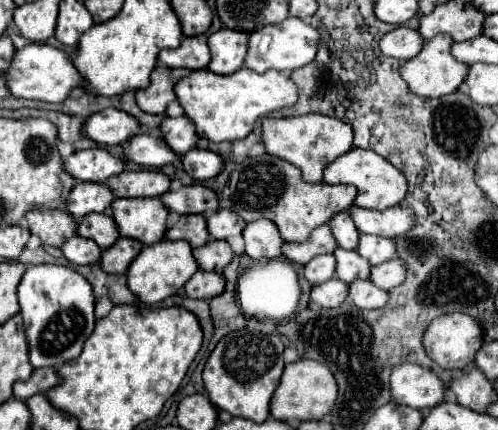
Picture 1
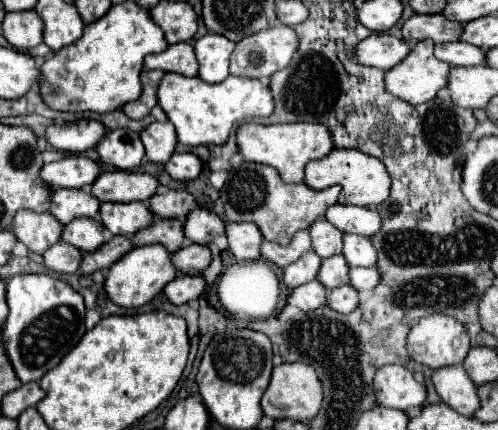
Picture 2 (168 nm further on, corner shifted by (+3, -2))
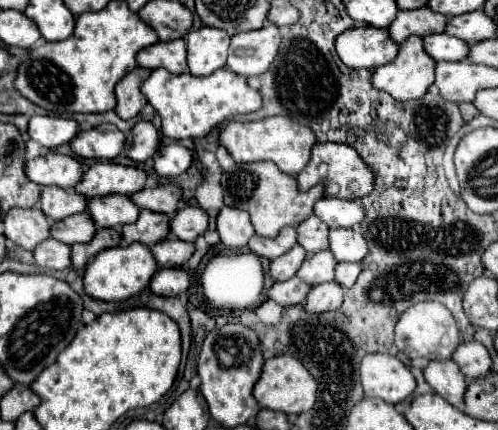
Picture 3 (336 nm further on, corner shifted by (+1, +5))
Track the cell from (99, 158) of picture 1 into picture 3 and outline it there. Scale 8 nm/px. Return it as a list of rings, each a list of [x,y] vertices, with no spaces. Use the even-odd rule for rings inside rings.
[[[48,153],[26,161],[26,175],[30,181],[38,185],[58,185],[58,187],[74,187],[84,173],[84,165],[80,159],[60,153]]]

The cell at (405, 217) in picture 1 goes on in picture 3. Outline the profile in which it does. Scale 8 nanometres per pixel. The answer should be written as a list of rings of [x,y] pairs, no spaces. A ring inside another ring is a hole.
[[[322,197],[314,205],[314,215],[318,215],[330,227],[358,227],[364,221],[364,209],[360,201],[332,197]]]

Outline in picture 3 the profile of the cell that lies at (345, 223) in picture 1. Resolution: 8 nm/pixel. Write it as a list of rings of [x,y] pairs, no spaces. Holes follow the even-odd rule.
[[[308,217],[306,221],[302,221],[298,227],[298,243],[308,251],[308,255],[314,255],[322,249],[328,249],[330,243],[328,243],[328,225],[320,219],[320,217]]]

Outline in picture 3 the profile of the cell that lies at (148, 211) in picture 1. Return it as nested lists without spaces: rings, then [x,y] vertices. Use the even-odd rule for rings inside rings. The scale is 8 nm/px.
[[[106,195],[88,199],[88,213],[98,227],[120,229],[126,223],[134,223],[140,209],[126,195]]]

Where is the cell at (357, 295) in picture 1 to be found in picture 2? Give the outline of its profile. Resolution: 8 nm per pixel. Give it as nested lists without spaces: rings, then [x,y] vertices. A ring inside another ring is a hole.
[[[350,284],[334,288],[326,296],[326,306],[330,310],[340,312],[340,314],[348,314],[348,312],[352,312],[358,306],[358,292],[352,290]]]

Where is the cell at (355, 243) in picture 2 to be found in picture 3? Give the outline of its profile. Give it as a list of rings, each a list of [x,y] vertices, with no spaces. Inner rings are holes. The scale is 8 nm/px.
[[[330,229],[330,251],[336,261],[362,261],[368,255],[366,239],[358,229]]]

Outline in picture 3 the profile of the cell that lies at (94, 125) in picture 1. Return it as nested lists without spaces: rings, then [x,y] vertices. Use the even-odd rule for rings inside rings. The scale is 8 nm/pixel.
[[[36,115],[30,119],[30,125],[28,125],[28,135],[48,149],[56,149],[64,143],[70,143],[78,131],[80,131],[80,125],[74,119],[64,119],[64,117]]]

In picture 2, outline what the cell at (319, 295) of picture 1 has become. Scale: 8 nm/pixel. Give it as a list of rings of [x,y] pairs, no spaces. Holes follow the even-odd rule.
[[[318,280],[296,286],[286,298],[286,302],[290,306],[296,306],[296,308],[300,308],[304,312],[324,306],[324,300],[326,300],[326,288]]]

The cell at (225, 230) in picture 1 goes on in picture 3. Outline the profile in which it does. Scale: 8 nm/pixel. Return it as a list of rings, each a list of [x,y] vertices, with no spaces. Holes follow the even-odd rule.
[[[184,205],[170,221],[170,231],[176,237],[198,237],[208,229],[208,213],[202,207]]]

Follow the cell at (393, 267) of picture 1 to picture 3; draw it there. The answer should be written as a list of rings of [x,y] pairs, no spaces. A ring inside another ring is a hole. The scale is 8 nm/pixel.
[[[338,263],[336,265],[336,283],[340,283],[342,287],[352,287],[360,273],[362,273],[360,263]]]

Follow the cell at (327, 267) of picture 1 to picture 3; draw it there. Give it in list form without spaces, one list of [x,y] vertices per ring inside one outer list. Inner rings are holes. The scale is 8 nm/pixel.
[[[294,245],[288,253],[284,253],[282,257],[278,257],[270,263],[272,277],[276,281],[292,279],[298,273],[298,269],[302,267],[302,261],[306,261],[306,257],[308,257],[308,253],[300,245]]]

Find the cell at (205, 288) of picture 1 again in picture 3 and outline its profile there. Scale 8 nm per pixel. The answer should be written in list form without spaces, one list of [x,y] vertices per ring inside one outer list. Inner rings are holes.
[[[178,267],[178,269],[160,269],[150,281],[150,289],[156,295],[162,295],[162,297],[180,295],[188,287],[190,287],[190,273],[182,267]]]

